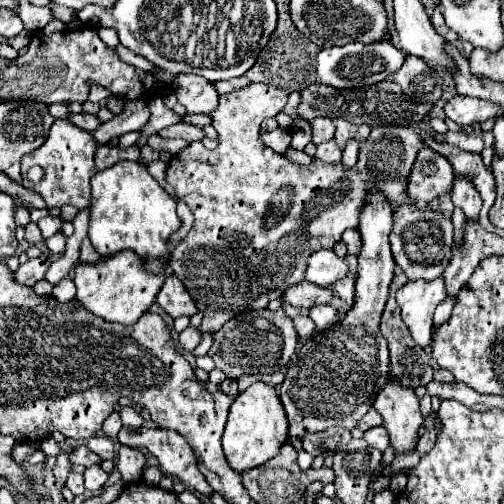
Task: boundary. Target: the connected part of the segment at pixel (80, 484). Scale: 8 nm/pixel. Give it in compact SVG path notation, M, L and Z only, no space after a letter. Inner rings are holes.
M70 471L68 481L66 481L66 487L68 487L74 495L82 495L82 493L84 493L84 479L82 479L82 473Z

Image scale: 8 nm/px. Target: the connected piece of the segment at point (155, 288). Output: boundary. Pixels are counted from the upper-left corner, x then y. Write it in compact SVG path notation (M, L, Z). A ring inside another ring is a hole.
M120 251L120 255L114 255L112 259L102 259L94 265L78 263L74 269L74 283L78 289L76 299L90 313L106 321L132 325L142 317L144 311L148 311L148 307L156 299L164 283L164 275L148 275L148 271L144 271L140 263L140 257L136 257L134 251Z

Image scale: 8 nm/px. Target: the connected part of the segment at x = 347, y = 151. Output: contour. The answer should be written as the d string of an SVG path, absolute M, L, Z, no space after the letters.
M348 141L346 147L344 147L344 153L342 153L342 163L346 167L352 167L358 159L358 149L360 149L360 141Z

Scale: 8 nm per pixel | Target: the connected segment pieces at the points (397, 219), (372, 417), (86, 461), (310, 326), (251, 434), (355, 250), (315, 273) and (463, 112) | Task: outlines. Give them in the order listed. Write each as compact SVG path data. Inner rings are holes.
M396 207L394 209L394 227L390 233L390 245L396 265L404 271L408 279L426 279L432 281L442 275L450 259L452 247L452 221L446 219L440 211L422 211L418 207Z
M372 407L362 419L360 419L360 423L358 423L358 429L360 431L368 431L368 429L372 429L372 427L378 427L382 423L382 417L378 415L378 411Z
M80 443L80 445L72 451L70 461L72 461L74 465L84 465L84 467L90 467L90 465L94 465L94 463L100 463L100 457L98 457L96 453L92 453L92 451L90 451L84 443Z
M296 317L296 319L294 319L294 325L296 325L298 335L300 335L302 339L310 339L312 333L314 333L314 329L316 329L316 325L312 323L310 317Z
M260 381L252 383L246 391L242 391L234 399L230 407L228 423L222 435L222 447L228 463L238 473L248 471L272 459L278 453L280 445L286 441L288 441L288 419L286 419L282 401L276 393L276 387Z
M348 229L348 231L344 231L342 241L346 243L350 255L356 255L356 257L360 255L360 251L362 251L362 237L360 237L360 233L358 233L356 229Z
M320 249L308 259L306 281L320 287L332 287L338 279L346 275L346 271L348 265L344 259L338 259L332 249Z
M454 95L450 101L446 101L444 113L448 119L456 121L458 125L470 127L472 123L482 123L490 117L498 117L498 107L494 107L494 103L488 101Z

